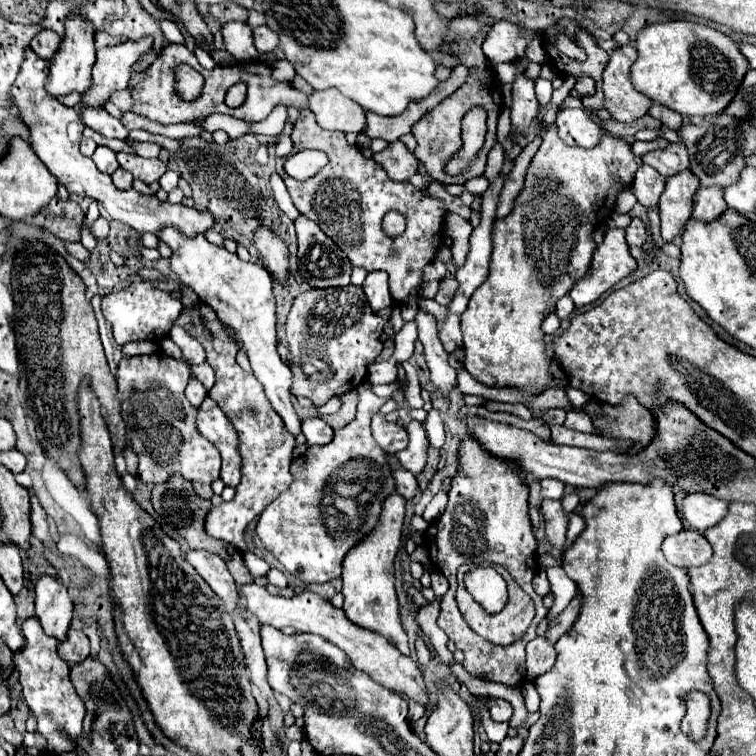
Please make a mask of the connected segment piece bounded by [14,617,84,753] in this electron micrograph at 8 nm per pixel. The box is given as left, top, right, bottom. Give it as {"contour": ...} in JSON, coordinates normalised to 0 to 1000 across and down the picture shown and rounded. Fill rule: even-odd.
{"contour":[[[40,816],[29,824],[29,837],[34,845],[34,853],[19,864],[19,880],[26,890],[26,906],[32,925],[40,935],[40,940],[50,951],[50,967],[61,975],[63,980],[63,993],[69,996],[85,996],[85,993],[98,993],[98,985],[87,980],[77,964],[87,964],[93,978],[98,980],[108,970],[108,951],[111,951],[111,930],[101,919],[95,903],[93,903],[93,882],[85,877],[85,872],[77,869],[74,853],[77,845],[69,845],[66,840],[58,837],[53,821],[48,816]]]}

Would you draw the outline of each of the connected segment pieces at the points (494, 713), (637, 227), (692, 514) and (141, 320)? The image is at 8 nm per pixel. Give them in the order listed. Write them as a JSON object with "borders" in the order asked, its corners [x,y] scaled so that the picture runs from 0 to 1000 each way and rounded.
{"borders":[[[[648,925],[648,948],[653,954],[675,954],[677,933],[667,925]]],[[[836,290],[836,295],[828,300],[828,319],[831,319],[831,324],[849,327],[854,321],[854,316],[857,316],[857,308],[854,308],[852,292]]],[[[934,652],[907,655],[902,665],[905,687],[913,692],[913,697],[918,697],[926,705],[952,692],[960,684],[960,679],[963,679],[963,665]]],[[[177,372],[169,380],[143,388],[135,393],[135,414],[143,427],[148,427],[151,451],[156,456],[167,456],[172,451],[196,448],[209,454],[212,448],[222,446],[230,425],[238,419],[241,401],[228,396],[225,388],[204,380],[198,372]]]]}

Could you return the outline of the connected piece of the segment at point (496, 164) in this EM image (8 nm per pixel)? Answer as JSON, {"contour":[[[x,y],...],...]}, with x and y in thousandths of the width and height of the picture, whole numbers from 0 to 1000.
{"contour":[[[656,187],[656,192],[652,193],[646,204],[646,212],[640,228],[640,233],[646,237],[647,242],[651,242],[651,239],[659,234],[665,214],[667,194],[664,194],[664,189],[661,189],[661,187]]]}

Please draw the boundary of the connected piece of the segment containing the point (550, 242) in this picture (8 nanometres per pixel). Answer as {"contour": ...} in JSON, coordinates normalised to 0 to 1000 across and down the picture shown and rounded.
{"contour":[[[728,165],[722,173],[714,173],[714,168],[712,168],[712,176],[717,179],[717,192],[714,192],[714,197],[709,200],[709,205],[706,205],[706,210],[704,210],[704,216],[701,216],[701,221],[698,221],[698,226],[696,226],[693,250],[690,250],[690,255],[683,261],[677,282],[675,282],[672,287],[667,287],[667,290],[656,290],[656,295],[653,295],[653,303],[651,303],[653,332],[651,332],[651,345],[648,345],[648,364],[646,364],[646,369],[627,385],[627,390],[622,393],[619,409],[616,409],[614,417],[608,419],[608,433],[611,433],[611,443],[614,443],[614,485],[616,485],[616,491],[619,491],[630,504],[635,504],[635,507],[640,507],[640,509],[646,509],[646,512],[677,512],[677,509],[680,509],[680,512],[690,512],[690,515],[696,515],[696,517],[701,517],[701,520],[706,520],[706,522],[717,520],[717,515],[720,515],[722,509],[728,509],[728,504],[730,504],[730,493],[728,493],[728,478],[730,478],[730,472],[722,467],[722,443],[720,443],[720,438],[714,435],[714,430],[717,430],[720,419],[728,417],[728,414],[735,409],[735,398],[738,398],[741,393],[751,390],[751,385],[757,382],[757,377],[759,377],[759,374],[778,358],[778,353],[780,353],[783,335],[786,335],[786,329],[788,329],[788,324],[786,324],[786,319],[783,319],[786,298],[783,298],[783,292],[780,292],[780,284],[783,284],[783,276],[786,276],[786,271],[788,271],[788,266],[791,266],[791,255],[812,253],[812,263],[815,263],[815,258],[817,258],[825,247],[831,247],[831,245],[836,242],[836,234],[839,234],[841,224],[849,218],[849,210],[841,208],[841,205],[836,205],[833,192],[831,192],[828,187],[815,184],[815,181],[810,181],[810,179],[804,179],[804,176],[799,176],[796,184],[794,184],[794,189],[791,189],[788,194],[783,194],[783,197],[770,197],[770,194],[754,194],[754,192],[749,192],[749,189],[738,181],[738,171],[735,171],[733,165]]]}

